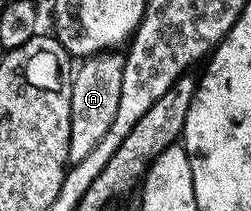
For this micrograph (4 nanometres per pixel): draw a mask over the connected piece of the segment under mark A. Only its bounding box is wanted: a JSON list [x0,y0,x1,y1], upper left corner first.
[70,52,124,163]

